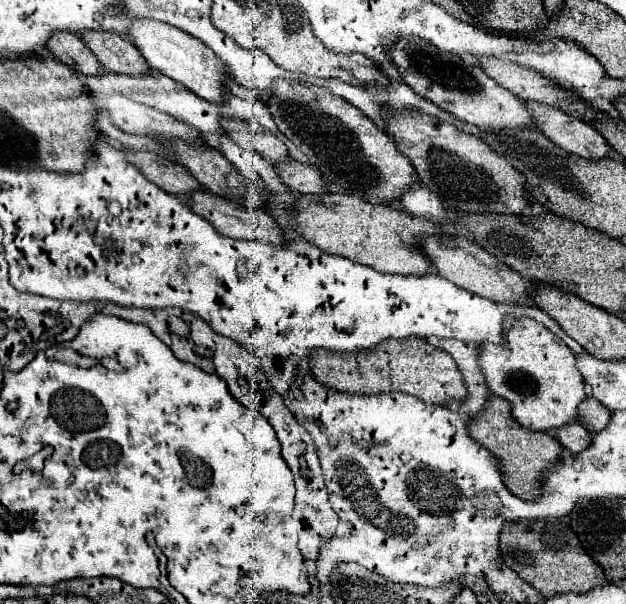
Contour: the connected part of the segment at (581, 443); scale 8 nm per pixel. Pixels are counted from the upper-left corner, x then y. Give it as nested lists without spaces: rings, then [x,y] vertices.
[[[568,423],[566,427],[560,427],[556,431],[556,437],[560,439],[562,447],[572,453],[580,453],[588,449],[592,443],[592,433],[586,431],[580,423]]]

